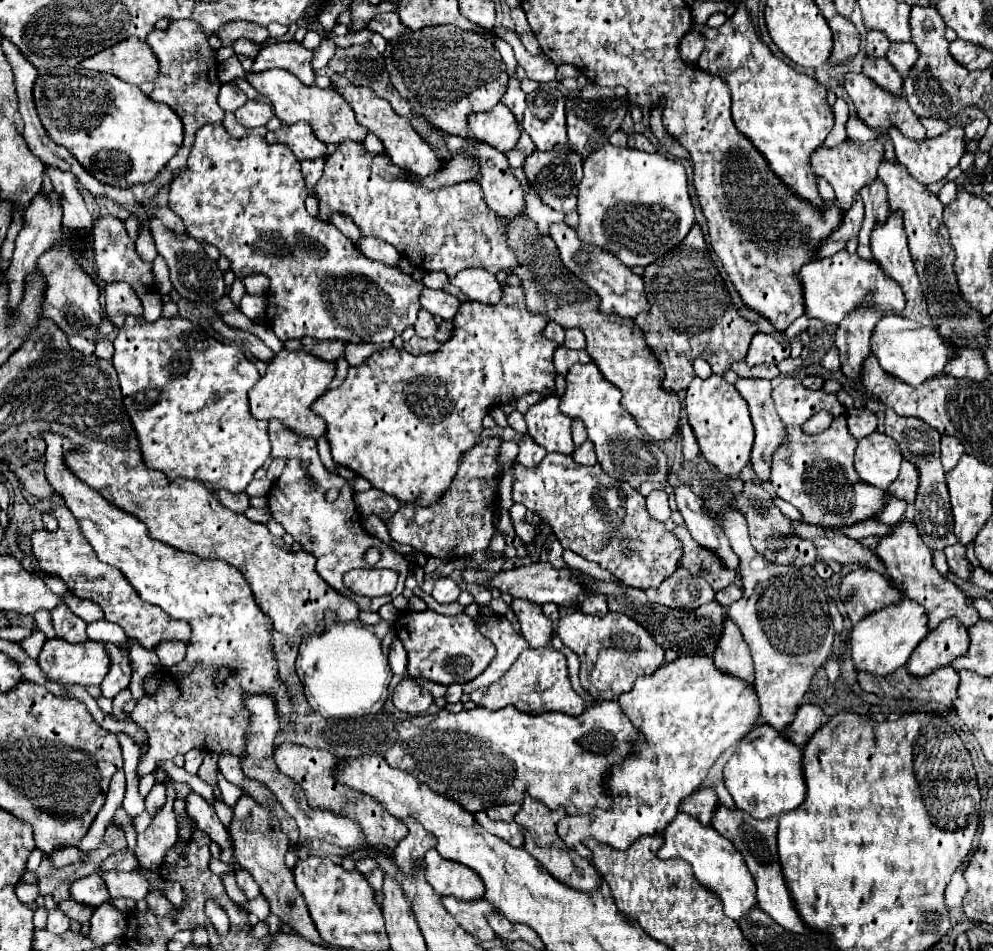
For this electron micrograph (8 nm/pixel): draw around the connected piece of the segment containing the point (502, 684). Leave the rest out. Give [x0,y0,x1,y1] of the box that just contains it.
[469,648,585,716]

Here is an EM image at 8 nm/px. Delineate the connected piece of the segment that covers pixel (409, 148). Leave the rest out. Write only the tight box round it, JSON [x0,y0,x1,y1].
[333,74,443,174]

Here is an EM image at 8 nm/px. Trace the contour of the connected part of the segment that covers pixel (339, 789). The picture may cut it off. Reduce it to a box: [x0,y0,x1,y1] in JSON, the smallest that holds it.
[275,742,385,846]

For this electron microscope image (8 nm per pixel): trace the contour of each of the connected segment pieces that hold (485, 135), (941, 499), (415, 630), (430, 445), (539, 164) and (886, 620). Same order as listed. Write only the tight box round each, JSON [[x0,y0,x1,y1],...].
[[469,104,521,154],[885,408,957,550],[395,610,495,686],[313,286,557,506],[523,152,583,212],[851,598,927,676]]

